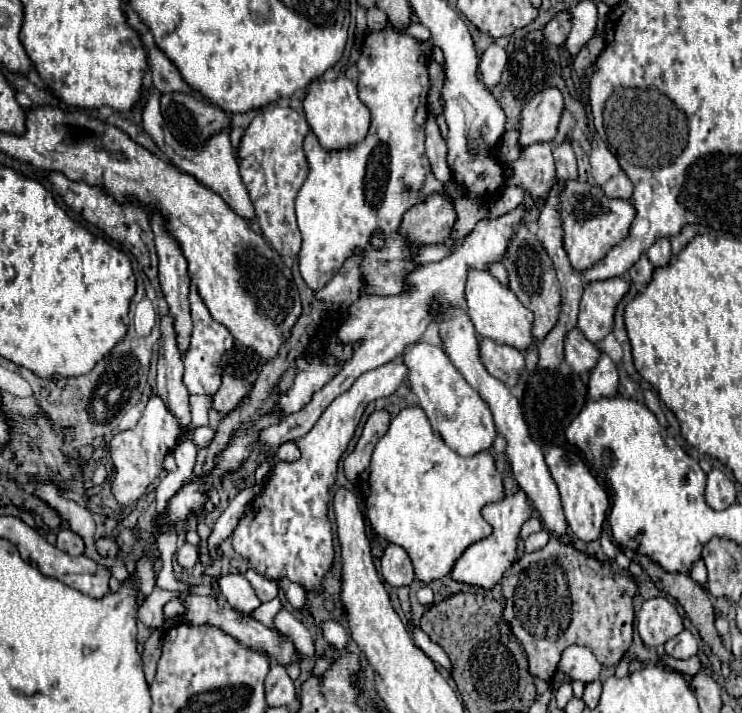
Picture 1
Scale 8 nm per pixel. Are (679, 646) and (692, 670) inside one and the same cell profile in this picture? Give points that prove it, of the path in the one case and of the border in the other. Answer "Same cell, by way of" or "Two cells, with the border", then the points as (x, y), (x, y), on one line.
Two cells, with the border (663, 654), (671, 656), (672, 658), (677, 658), (678, 660), (689, 660), (690, 658), (692, 658), (692, 656), (699, 655)

